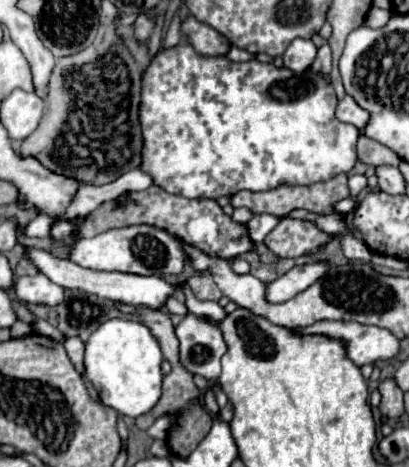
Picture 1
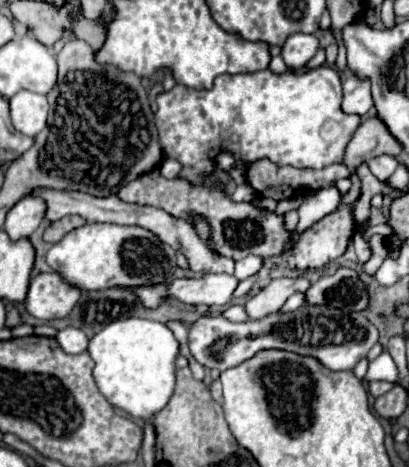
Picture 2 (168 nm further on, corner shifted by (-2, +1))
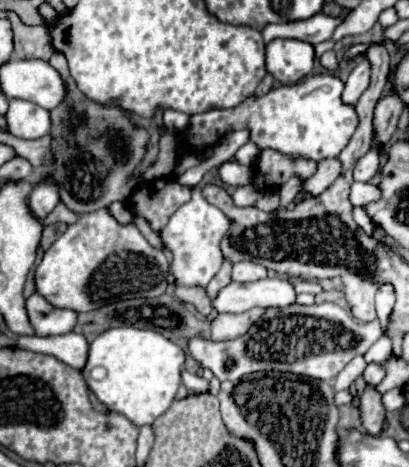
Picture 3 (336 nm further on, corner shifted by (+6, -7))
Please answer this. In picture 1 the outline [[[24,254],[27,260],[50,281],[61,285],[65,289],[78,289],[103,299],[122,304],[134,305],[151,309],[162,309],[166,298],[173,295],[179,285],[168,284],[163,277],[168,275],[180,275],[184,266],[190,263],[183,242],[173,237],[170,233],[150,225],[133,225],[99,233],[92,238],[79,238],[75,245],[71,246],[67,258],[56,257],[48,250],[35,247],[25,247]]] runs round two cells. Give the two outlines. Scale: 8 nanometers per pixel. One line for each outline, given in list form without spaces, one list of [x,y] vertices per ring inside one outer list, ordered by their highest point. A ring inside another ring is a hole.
[[[133,225],[130,227],[122,227],[99,233],[92,238],[79,238],[75,245],[71,246],[68,252],[70,261],[80,267],[87,269],[95,269],[104,272],[122,272],[135,275],[149,276],[156,275],[158,277],[168,277],[168,275],[180,275],[184,271],[184,266],[190,263],[186,251],[183,249],[183,242],[173,237],[170,233],[153,227],[150,225]]]
[[[25,247],[24,252],[27,260],[32,263],[40,273],[48,277],[50,281],[56,283],[56,285],[61,285],[61,287],[65,289],[86,291],[106,300],[134,305],[135,307],[162,309],[165,305],[166,298],[172,296],[173,292],[179,287],[177,284],[168,284],[164,278],[156,275],[142,276],[130,273],[104,272],[87,269],[70,261],[69,257],[56,257],[56,255],[53,255],[53,253],[48,250],[35,249],[35,247]]]

